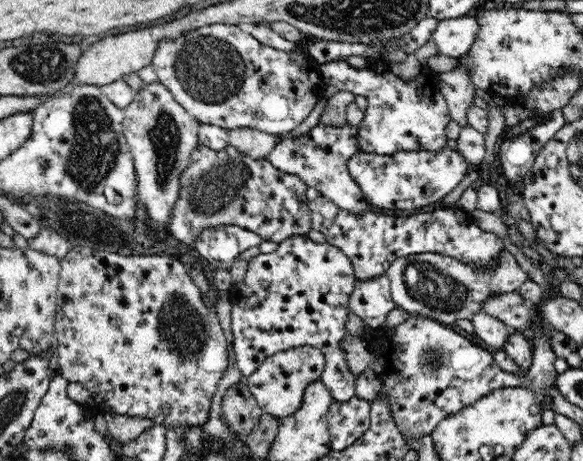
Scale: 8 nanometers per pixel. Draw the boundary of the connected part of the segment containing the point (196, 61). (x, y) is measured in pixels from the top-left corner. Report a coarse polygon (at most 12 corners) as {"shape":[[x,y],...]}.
{"shape":[[237,25],[161,41],[158,81],[200,124],[291,131],[317,60]]}

